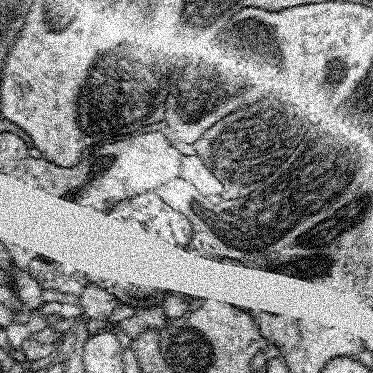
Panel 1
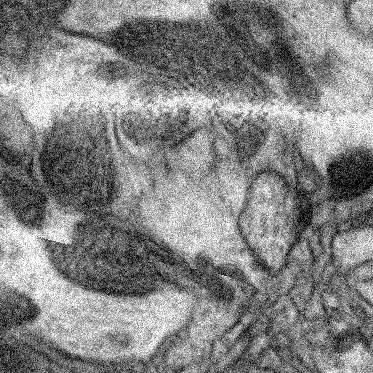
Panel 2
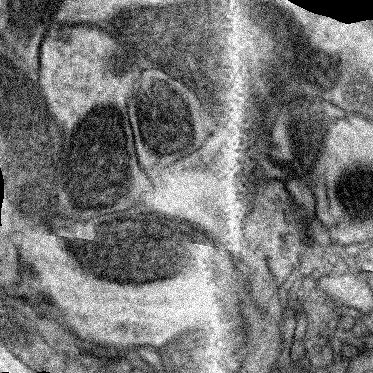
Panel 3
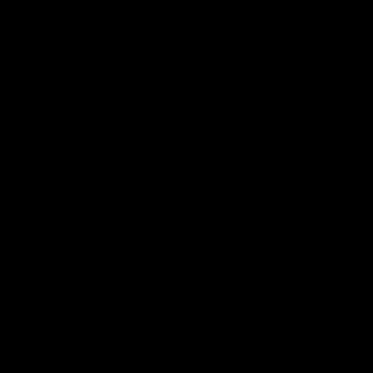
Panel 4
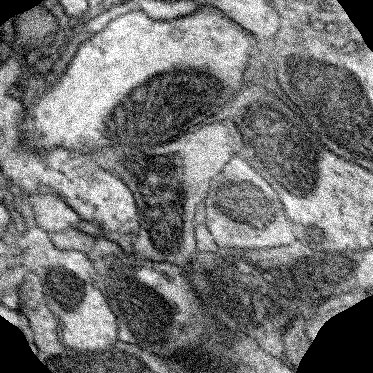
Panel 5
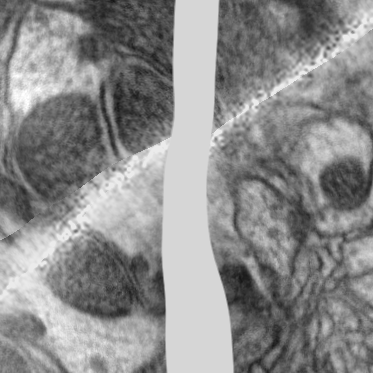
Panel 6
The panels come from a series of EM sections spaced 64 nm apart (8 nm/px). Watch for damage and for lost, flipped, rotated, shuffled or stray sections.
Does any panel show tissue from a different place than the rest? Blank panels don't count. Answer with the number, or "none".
none

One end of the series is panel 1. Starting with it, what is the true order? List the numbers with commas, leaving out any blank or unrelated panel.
1, 2, 6, 3, 5

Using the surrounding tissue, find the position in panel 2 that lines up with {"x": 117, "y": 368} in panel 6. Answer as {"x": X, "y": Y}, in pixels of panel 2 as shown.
{"x": 149, "y": 337}

